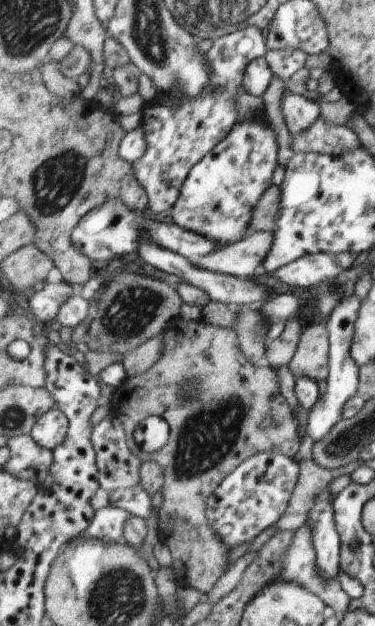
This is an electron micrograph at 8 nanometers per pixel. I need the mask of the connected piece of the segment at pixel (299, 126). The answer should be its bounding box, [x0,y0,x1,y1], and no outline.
[282,92,321,136]

